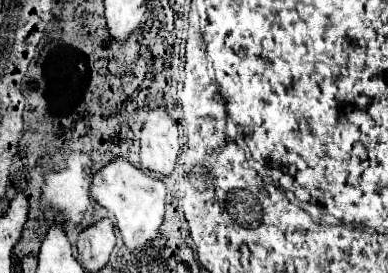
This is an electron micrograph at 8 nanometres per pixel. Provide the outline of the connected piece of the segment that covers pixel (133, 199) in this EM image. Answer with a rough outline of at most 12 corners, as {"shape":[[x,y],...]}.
{"shape":[[115,159],[89,197],[143,251],[165,217],[165,183]]}

